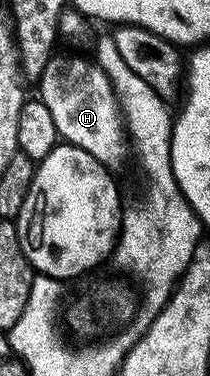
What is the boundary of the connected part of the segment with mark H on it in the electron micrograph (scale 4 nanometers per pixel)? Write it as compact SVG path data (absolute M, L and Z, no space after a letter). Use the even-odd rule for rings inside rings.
M64 53L51 56L44 72L36 79L37 97L48 104L48 112L52 112L63 143L84 148L84 152L96 156L108 168L115 168L125 160L126 154L128 158L128 135L118 97L97 61L90 59L89 62L86 58L73 58L73 53Z

